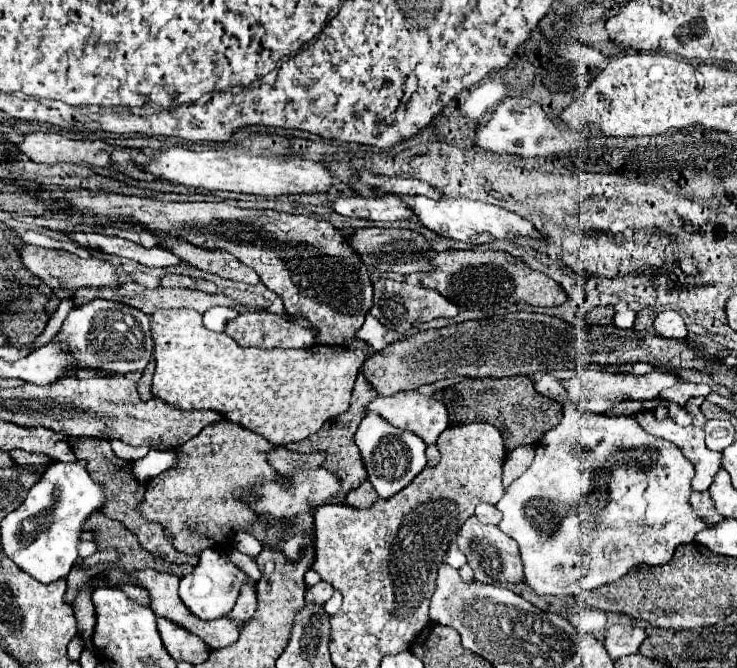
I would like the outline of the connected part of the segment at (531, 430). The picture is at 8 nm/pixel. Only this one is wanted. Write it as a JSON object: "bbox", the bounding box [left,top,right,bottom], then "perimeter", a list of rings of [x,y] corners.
{"bbox":[447,376,563,452],"perimeter":[[[515,376],[515,378],[485,378],[485,380],[469,380],[463,378],[455,386],[451,386],[461,400],[457,404],[447,406],[449,410],[449,422],[451,424],[467,424],[467,422],[489,422],[493,424],[501,436],[505,438],[505,448],[511,452],[517,446],[535,444],[537,438],[541,438],[547,430],[555,428],[563,416],[561,404],[555,400],[549,400],[535,392],[533,380],[527,376]]]}

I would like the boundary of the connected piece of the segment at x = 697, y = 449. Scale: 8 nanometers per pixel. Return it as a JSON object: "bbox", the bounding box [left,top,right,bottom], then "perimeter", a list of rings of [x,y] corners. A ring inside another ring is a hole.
{"bbox":[633,410,721,492],"perimeter":[[[639,410],[633,414],[633,418],[645,428],[649,434],[661,436],[665,440],[671,440],[679,446],[679,450],[685,454],[685,458],[695,466],[695,478],[691,482],[695,492],[705,492],[711,486],[711,480],[715,472],[721,466],[721,452],[713,452],[705,446],[705,434],[701,428],[695,426],[677,426],[671,418],[657,420],[653,412]]]}

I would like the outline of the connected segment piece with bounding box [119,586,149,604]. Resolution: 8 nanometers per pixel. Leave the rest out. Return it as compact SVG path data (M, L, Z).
M119 586L119 588L125 590L129 598L133 598L133 600L137 600L141 604L149 604L149 596L147 596L147 592L143 588L139 588L139 586Z

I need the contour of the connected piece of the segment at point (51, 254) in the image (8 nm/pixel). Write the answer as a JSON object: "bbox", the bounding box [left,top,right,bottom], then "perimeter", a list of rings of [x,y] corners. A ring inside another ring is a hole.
{"bbox":[19,246,115,292],"perimeter":[[[21,246],[19,248],[21,260],[25,268],[37,276],[43,284],[47,284],[51,290],[65,290],[65,292],[77,292],[81,288],[103,288],[103,286],[115,286],[115,268],[99,258],[79,258],[67,250],[47,250],[39,246]]]}

